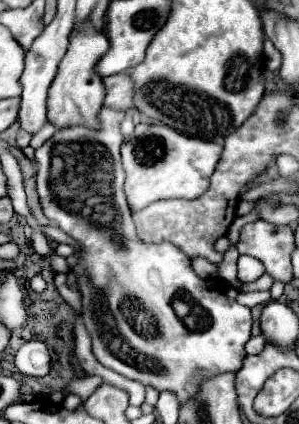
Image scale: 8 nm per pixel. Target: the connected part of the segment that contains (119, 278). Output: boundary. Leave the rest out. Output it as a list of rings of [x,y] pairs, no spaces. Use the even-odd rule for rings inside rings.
[[[102,107],[98,117],[100,117],[100,125],[102,125],[100,131],[84,129],[84,127],[60,129],[60,131],[56,131],[56,135],[54,135],[52,139],[48,139],[40,149],[36,149],[36,163],[38,163],[38,179],[36,179],[36,183],[38,183],[40,205],[42,205],[42,209],[44,209],[44,215],[46,215],[50,221],[54,221],[64,233],[68,233],[68,235],[80,245],[80,249],[76,251],[78,263],[74,265],[72,273],[76,275],[78,291],[80,291],[80,295],[82,295],[82,319],[84,319],[86,331],[88,331],[90,337],[92,337],[92,353],[94,353],[94,357],[96,357],[104,367],[108,367],[108,369],[120,373],[120,375],[126,377],[126,379],[138,381],[138,383],[142,383],[144,387],[152,387],[152,389],[156,389],[156,391],[170,391],[170,393],[174,393],[176,399],[178,399],[178,403],[180,403],[180,405],[186,405],[186,403],[190,403],[190,401],[198,395],[198,391],[200,391],[200,387],[202,387],[202,383],[204,383],[206,379],[212,379],[214,375],[236,373],[236,371],[238,371],[238,367],[242,365],[242,359],[246,357],[244,345],[246,345],[246,341],[250,339],[250,329],[252,329],[250,309],[244,307],[244,305],[240,305],[240,303],[236,301],[238,291],[236,291],[232,285],[228,287],[222,279],[220,279],[220,281],[218,281],[218,279],[204,279],[204,281],[202,281],[202,279],[194,273],[194,269],[192,269],[192,265],[190,265],[190,257],[184,255],[176,245],[172,245],[172,243],[146,243],[146,241],[142,241],[142,239],[138,237],[136,225],[134,225],[134,221],[132,221],[132,213],[130,213],[130,207],[128,207],[128,203],[126,203],[126,195],[124,195],[124,189],[122,189],[122,187],[124,187],[124,177],[126,177],[126,175],[124,175],[124,169],[122,169],[122,159],[120,159],[120,145],[122,145],[122,141],[124,141],[122,133],[120,133],[120,125],[122,125],[126,113],[124,113],[124,111],[120,113],[120,111]],[[182,295],[188,297],[188,299],[192,301],[192,307],[190,307],[190,309],[192,309],[194,313],[190,313],[188,319],[180,319],[178,313],[174,311],[174,301],[180,299]]]

